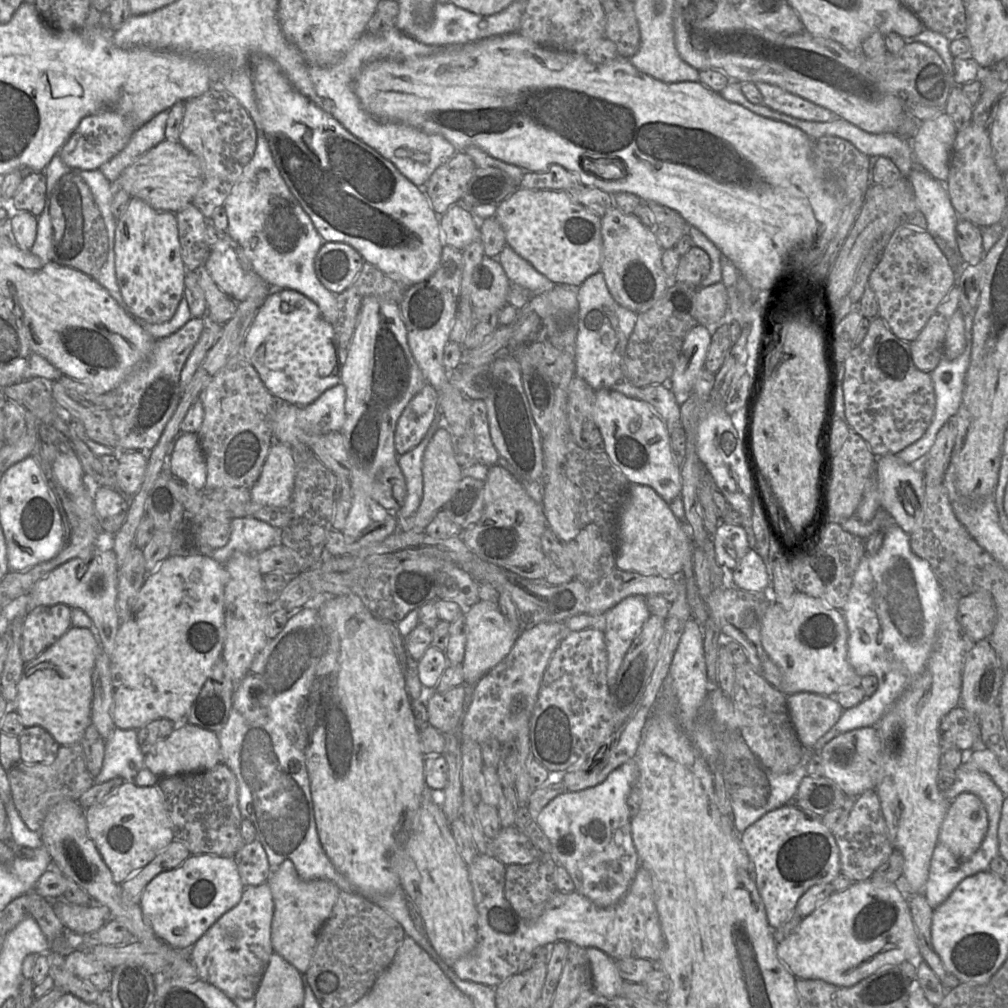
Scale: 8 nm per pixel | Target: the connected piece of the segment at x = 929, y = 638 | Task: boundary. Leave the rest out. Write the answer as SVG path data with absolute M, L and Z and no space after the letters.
M896 523L889 525L884 531L883 542L878 552L872 556L864 555L861 559L853 577L846 605L843 610L839 610L843 613L848 628L848 660L859 677L875 675L878 679L878 688L872 696L844 710L839 720L817 740L812 750L819 752L835 737L854 729L873 727L881 720L913 677L925 667L937 633L942 598L943 591L929 562L912 551L909 534Z

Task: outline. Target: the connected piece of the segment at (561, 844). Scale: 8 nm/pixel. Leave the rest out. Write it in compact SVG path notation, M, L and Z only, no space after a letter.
M630 759L595 786L559 794L535 818L549 840L551 856L567 870L575 891L599 907L617 903L628 891L640 867L626 804L638 776L638 766L634 759Z

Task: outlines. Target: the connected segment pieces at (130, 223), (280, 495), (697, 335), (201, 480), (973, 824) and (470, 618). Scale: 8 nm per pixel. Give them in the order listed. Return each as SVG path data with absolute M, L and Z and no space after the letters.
M131 198L115 228L115 270L123 299L134 315L149 323L169 321L184 297L187 269L181 257L176 216Z
M274 441L261 474L250 489L251 500L262 505L286 508L292 498L295 475L293 449Z
M696 325L686 334L681 355L668 381L668 388L676 396L679 405L691 393L711 342L712 332L702 325Z
M182 433L174 442L169 470L178 481L196 490L204 489L206 464L197 433Z
M965 792L950 802L941 824L939 842L953 855L968 860L980 847L988 830L988 814L982 800Z
M480 600L465 611L466 647L462 661L465 685L475 685L494 668L512 649L521 634L518 624L512 624L501 612L498 604Z

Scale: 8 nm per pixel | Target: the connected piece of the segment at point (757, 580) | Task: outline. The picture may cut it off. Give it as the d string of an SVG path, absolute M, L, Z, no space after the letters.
M749 549L735 569L731 571L732 583L740 590L761 592L771 585L769 567L755 552Z

